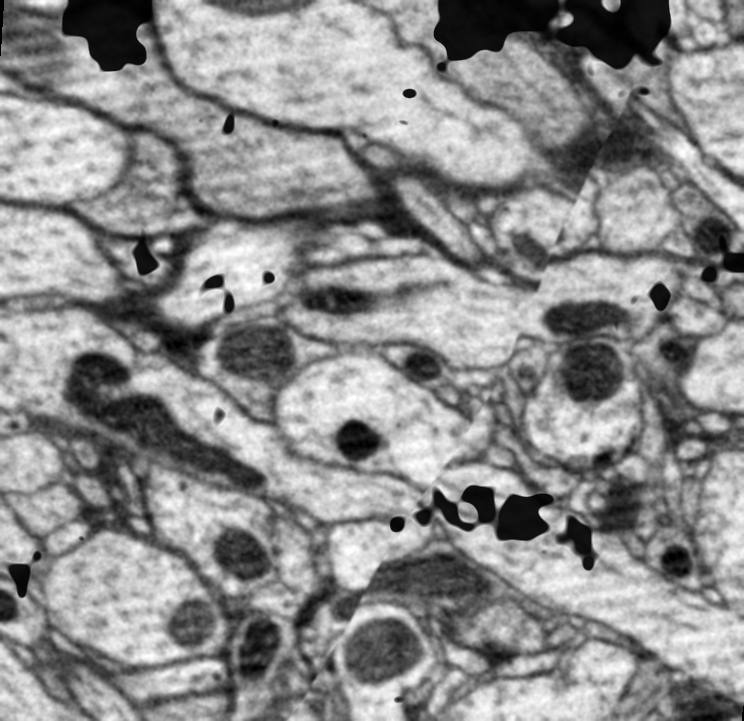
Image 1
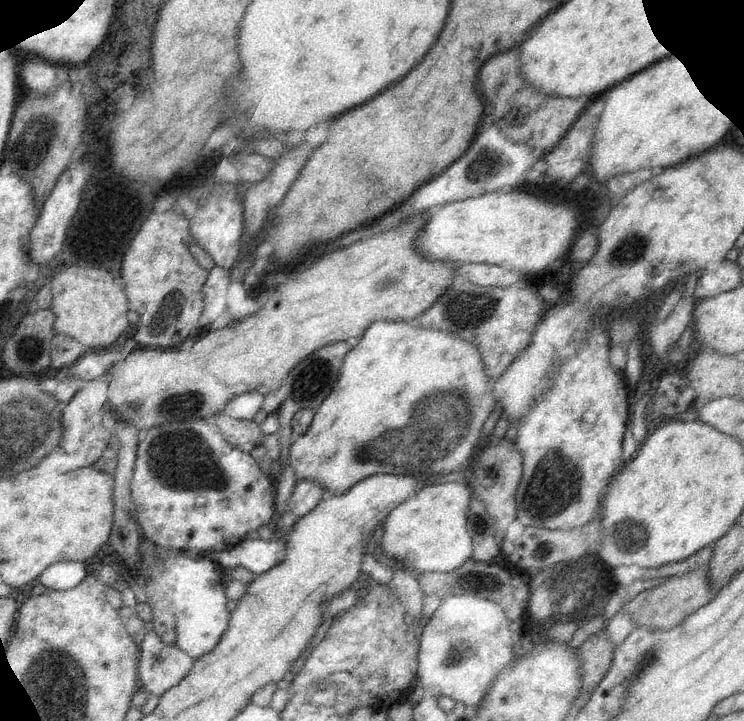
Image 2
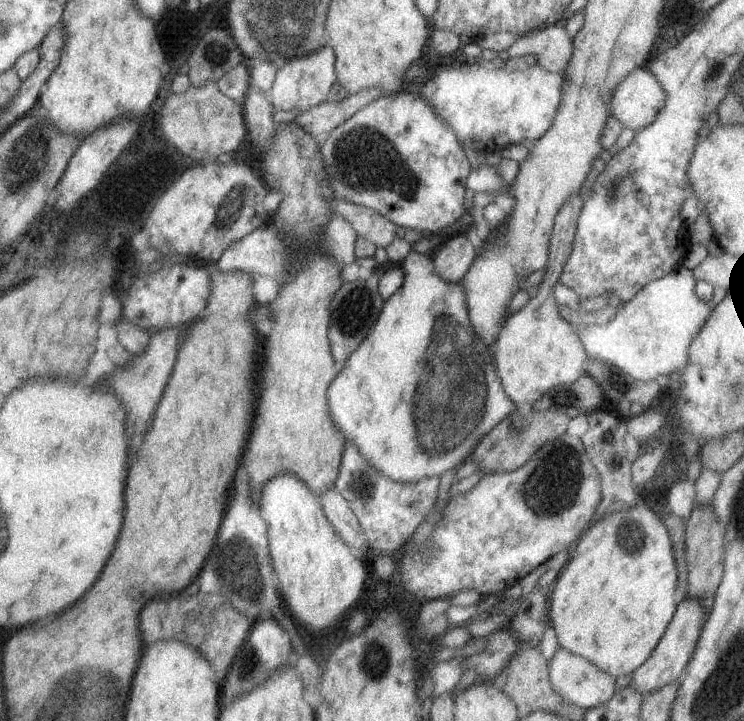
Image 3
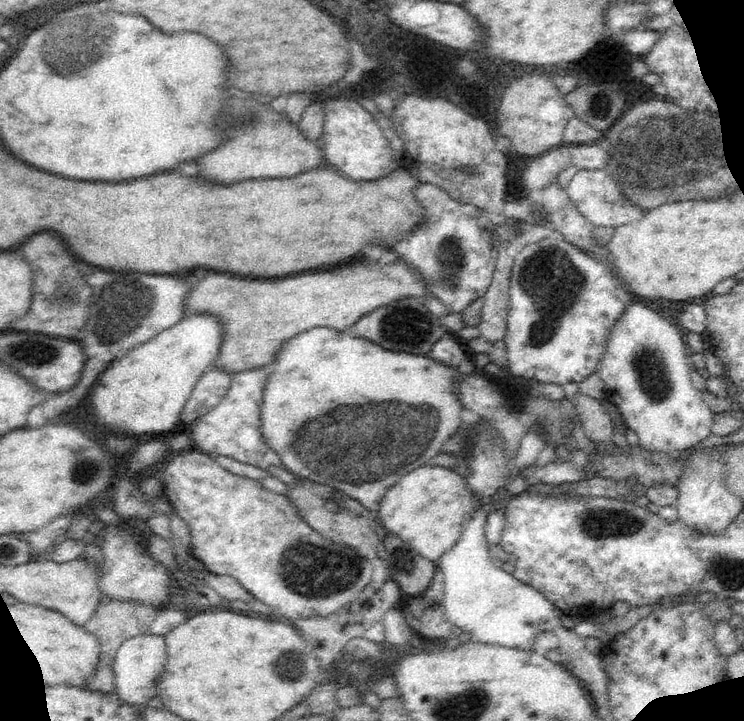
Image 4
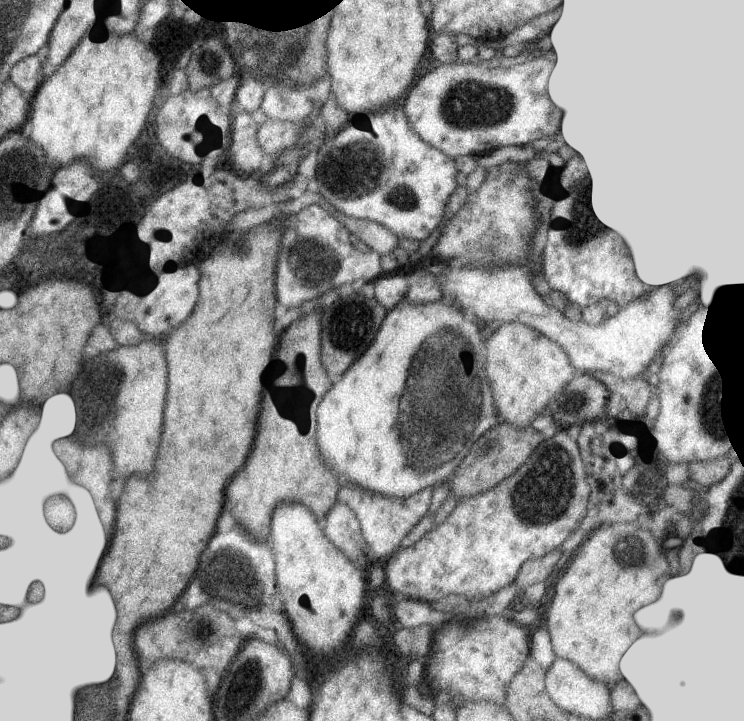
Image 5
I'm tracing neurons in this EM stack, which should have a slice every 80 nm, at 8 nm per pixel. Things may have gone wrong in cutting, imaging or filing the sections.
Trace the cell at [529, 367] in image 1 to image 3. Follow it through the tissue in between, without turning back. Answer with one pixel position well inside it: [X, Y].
[381, 231]

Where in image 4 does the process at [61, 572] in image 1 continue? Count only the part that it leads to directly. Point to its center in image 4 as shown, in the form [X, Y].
[233, 673]

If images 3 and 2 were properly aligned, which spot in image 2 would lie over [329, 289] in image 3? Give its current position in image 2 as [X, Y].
[283, 362]

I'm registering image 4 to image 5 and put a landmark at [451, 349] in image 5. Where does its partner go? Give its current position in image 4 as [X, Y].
[410, 430]

